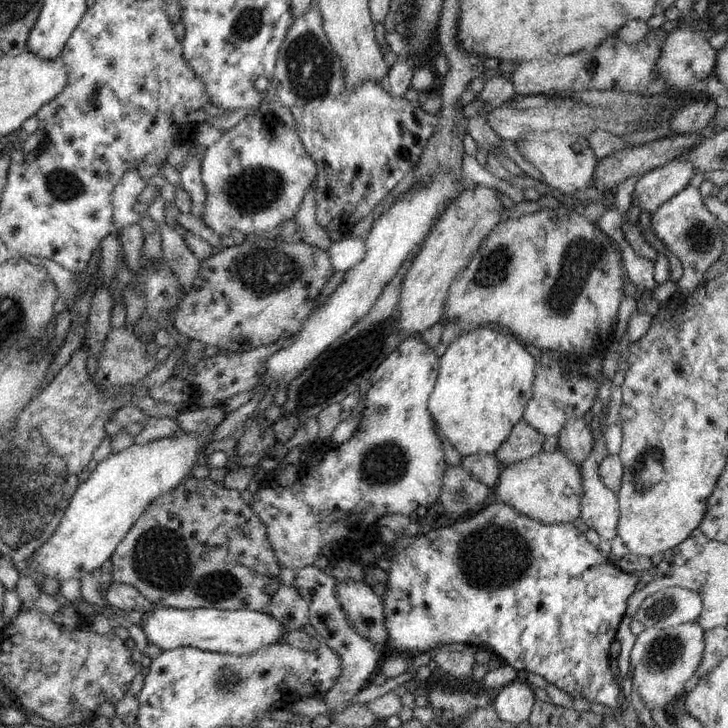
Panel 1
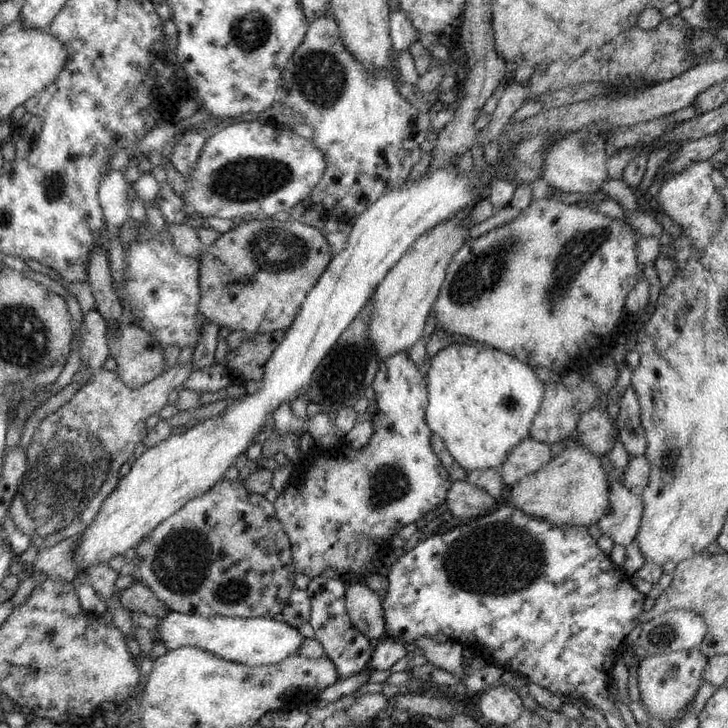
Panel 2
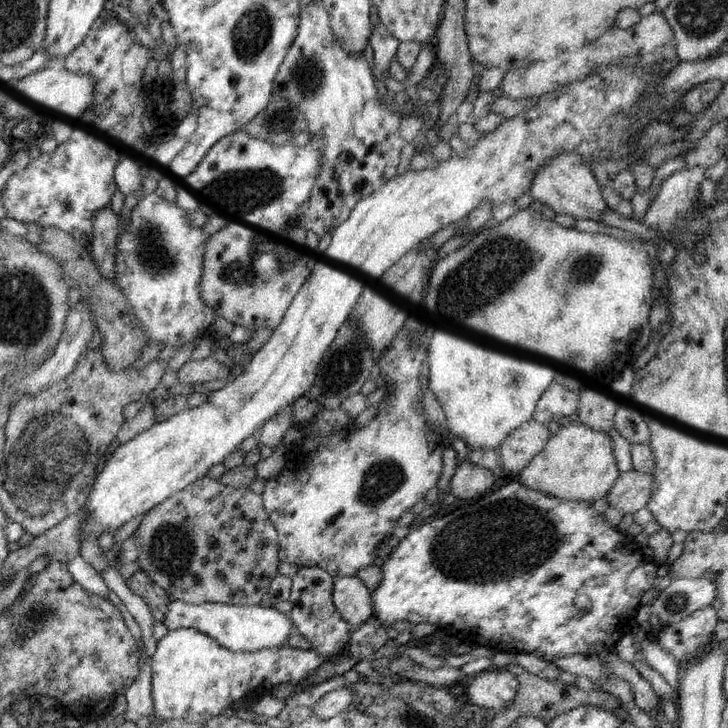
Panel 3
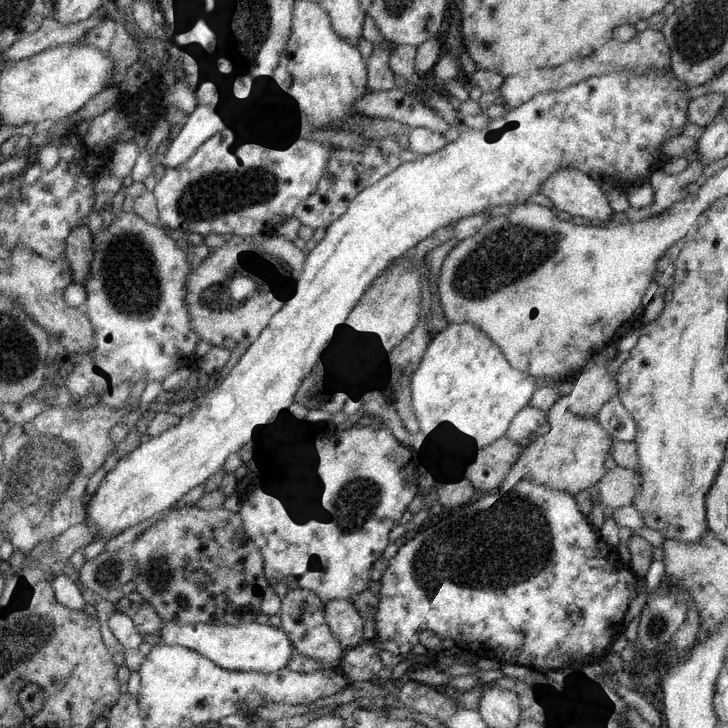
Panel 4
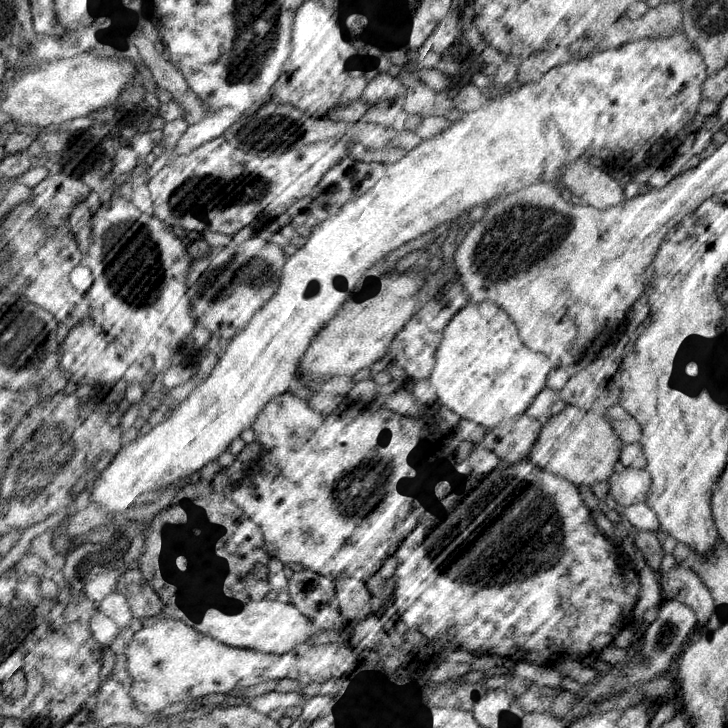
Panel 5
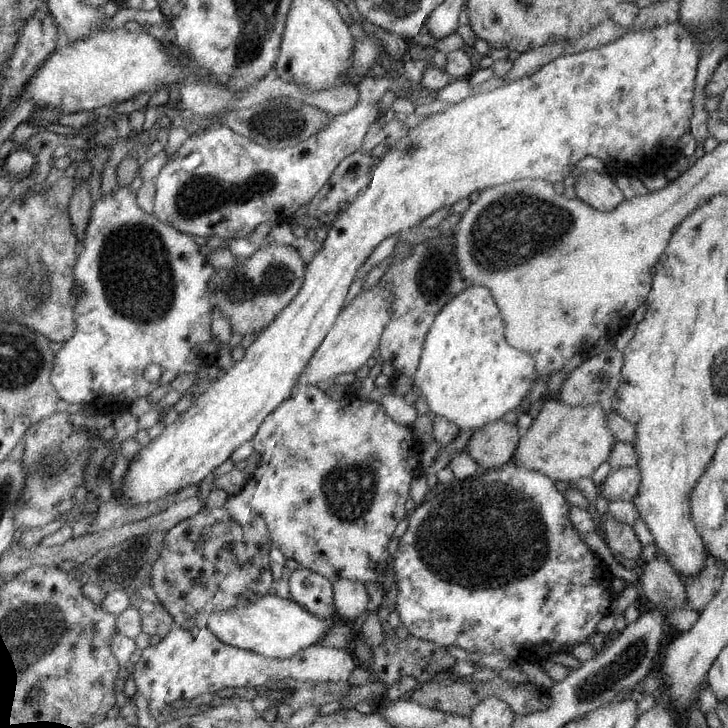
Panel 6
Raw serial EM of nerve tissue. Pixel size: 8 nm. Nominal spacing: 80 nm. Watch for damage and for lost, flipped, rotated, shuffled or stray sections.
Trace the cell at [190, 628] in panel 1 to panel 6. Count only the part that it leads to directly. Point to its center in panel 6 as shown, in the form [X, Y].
[275, 627]

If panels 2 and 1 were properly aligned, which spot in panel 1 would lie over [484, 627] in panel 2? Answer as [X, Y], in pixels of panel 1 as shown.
[494, 629]

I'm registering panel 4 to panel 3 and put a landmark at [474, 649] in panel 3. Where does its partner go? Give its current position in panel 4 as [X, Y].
[482, 661]

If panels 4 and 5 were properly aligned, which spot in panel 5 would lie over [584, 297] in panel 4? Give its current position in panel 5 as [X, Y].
[591, 278]

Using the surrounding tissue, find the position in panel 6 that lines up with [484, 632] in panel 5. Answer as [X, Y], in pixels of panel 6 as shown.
[482, 635]

